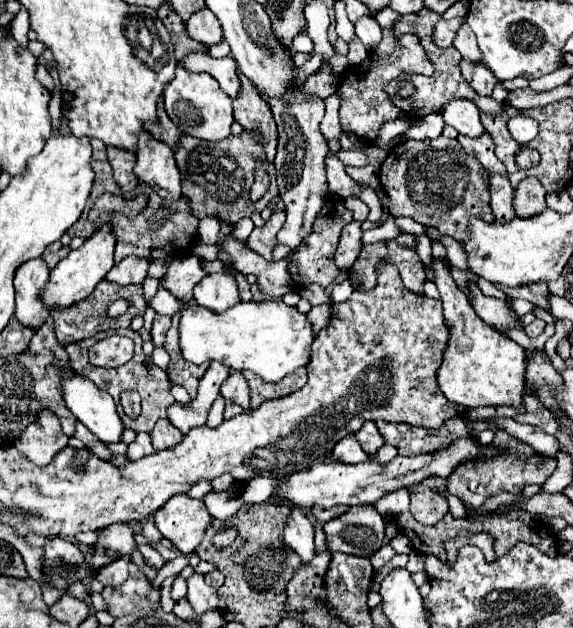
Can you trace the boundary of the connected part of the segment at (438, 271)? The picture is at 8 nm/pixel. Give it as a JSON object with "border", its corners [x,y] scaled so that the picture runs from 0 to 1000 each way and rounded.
{"border":[[[752,411],[756,446],[770,465],[773,500],[787,529],[777,576],[763,592],[763,608],[780,637],[822,653],[836,646],[913,646],[916,631],[916,557],[867,532],[822,490],[815,471],[801,462],[787,439],[780,411]]]}

